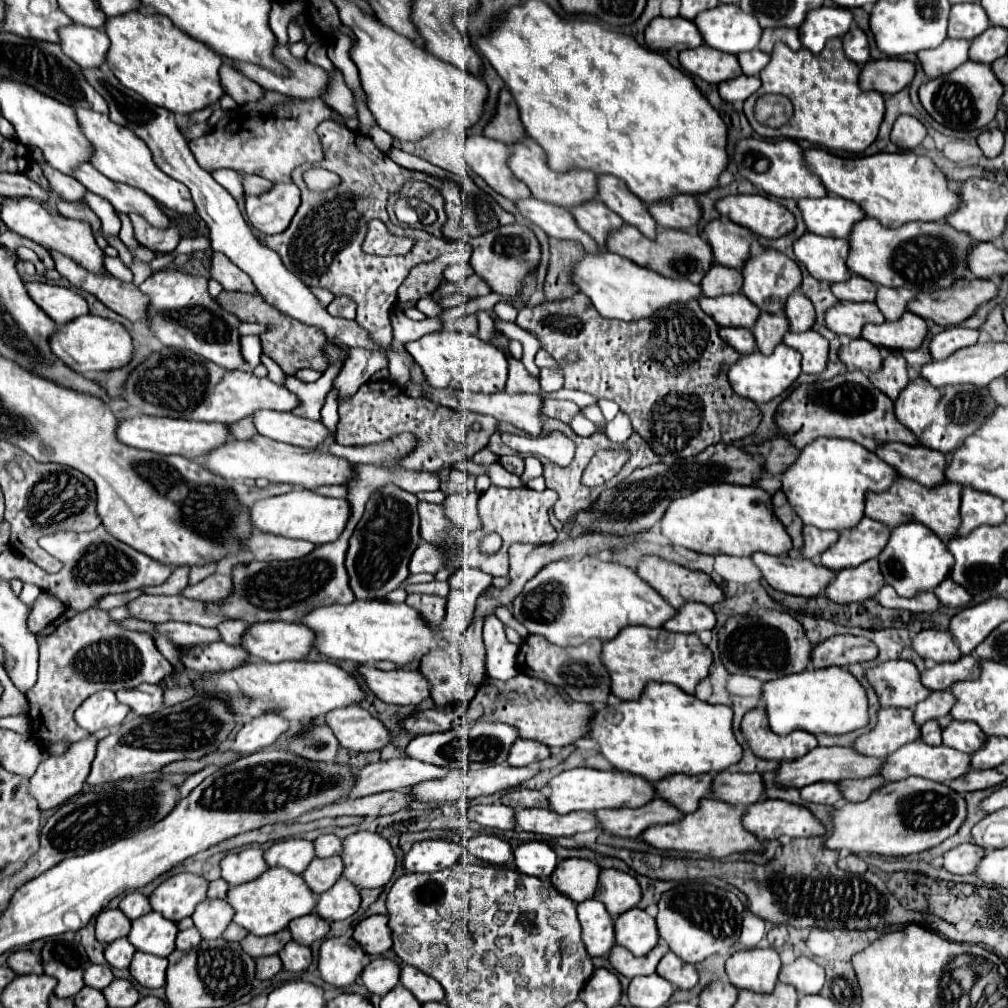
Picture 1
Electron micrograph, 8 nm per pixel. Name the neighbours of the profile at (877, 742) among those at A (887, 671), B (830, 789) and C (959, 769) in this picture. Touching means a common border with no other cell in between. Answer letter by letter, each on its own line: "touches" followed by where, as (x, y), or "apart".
A: touches (898, 707)
B: apart
C: touches (902, 745)

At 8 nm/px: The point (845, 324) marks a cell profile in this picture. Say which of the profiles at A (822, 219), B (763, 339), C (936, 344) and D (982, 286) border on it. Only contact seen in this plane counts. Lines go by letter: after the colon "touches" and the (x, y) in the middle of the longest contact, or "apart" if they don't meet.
A: apart
B: apart
C: apart
D: apart

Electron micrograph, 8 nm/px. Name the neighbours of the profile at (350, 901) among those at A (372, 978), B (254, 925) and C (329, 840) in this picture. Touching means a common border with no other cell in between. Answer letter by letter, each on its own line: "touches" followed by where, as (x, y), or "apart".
A: apart
B: touches (315, 903)
C: apart

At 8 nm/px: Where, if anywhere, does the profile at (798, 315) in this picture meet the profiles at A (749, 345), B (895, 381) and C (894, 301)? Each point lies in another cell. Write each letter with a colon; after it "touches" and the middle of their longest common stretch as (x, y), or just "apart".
A: apart
B: apart
C: apart

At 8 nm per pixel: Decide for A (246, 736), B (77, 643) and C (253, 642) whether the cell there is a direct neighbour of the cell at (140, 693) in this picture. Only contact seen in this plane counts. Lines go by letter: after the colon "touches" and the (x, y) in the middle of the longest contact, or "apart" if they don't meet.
A: apart
B: touches (138, 686)
C: apart

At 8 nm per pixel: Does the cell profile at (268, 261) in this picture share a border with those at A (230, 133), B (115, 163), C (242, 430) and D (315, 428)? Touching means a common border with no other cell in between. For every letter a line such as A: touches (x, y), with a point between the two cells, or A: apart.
A: touches (196, 159)
B: touches (154, 161)
C: apart
D: apart

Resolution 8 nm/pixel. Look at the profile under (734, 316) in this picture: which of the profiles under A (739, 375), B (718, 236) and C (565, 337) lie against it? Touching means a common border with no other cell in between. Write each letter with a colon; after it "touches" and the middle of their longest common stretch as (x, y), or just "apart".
A: apart
B: apart
C: touches (707, 314)

